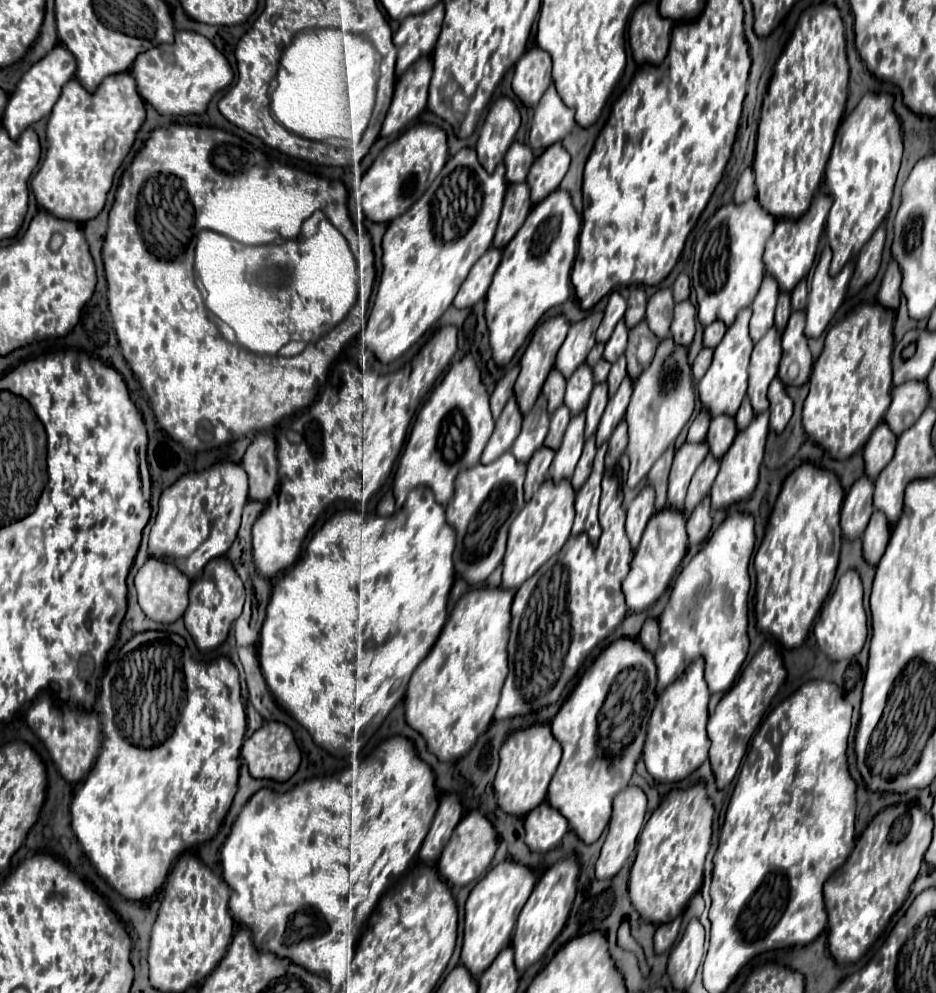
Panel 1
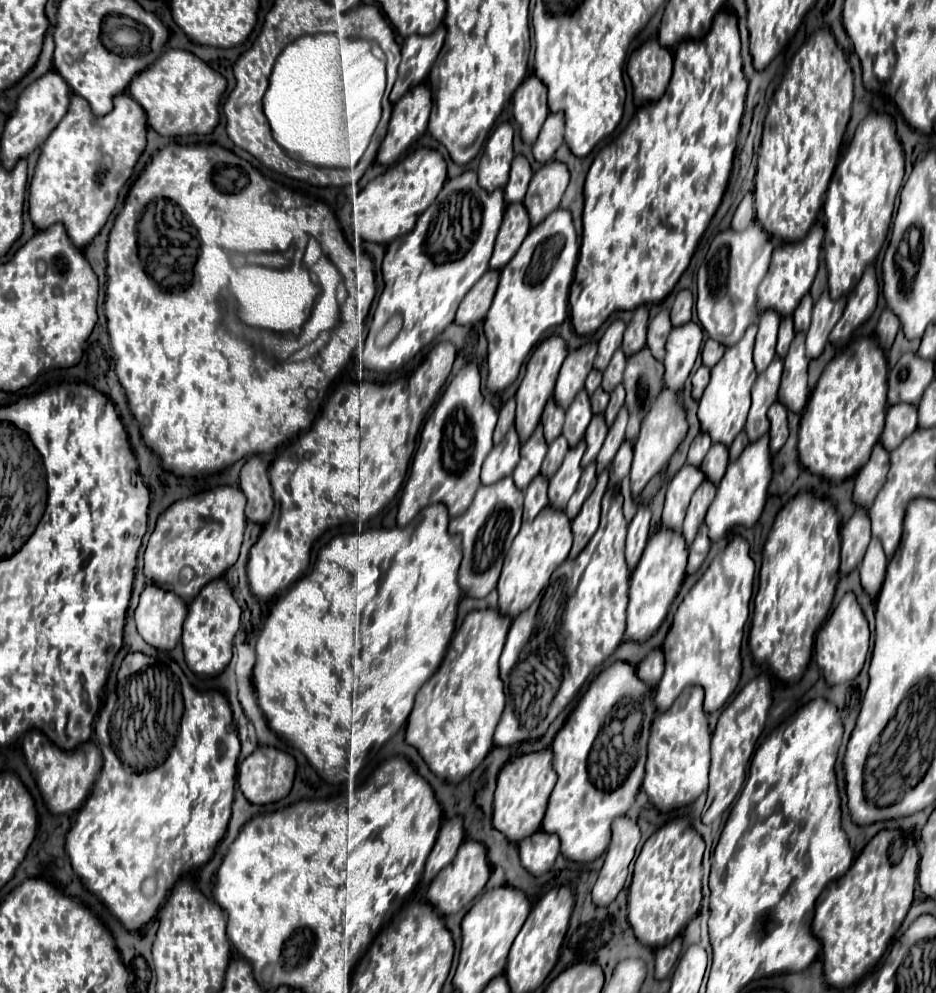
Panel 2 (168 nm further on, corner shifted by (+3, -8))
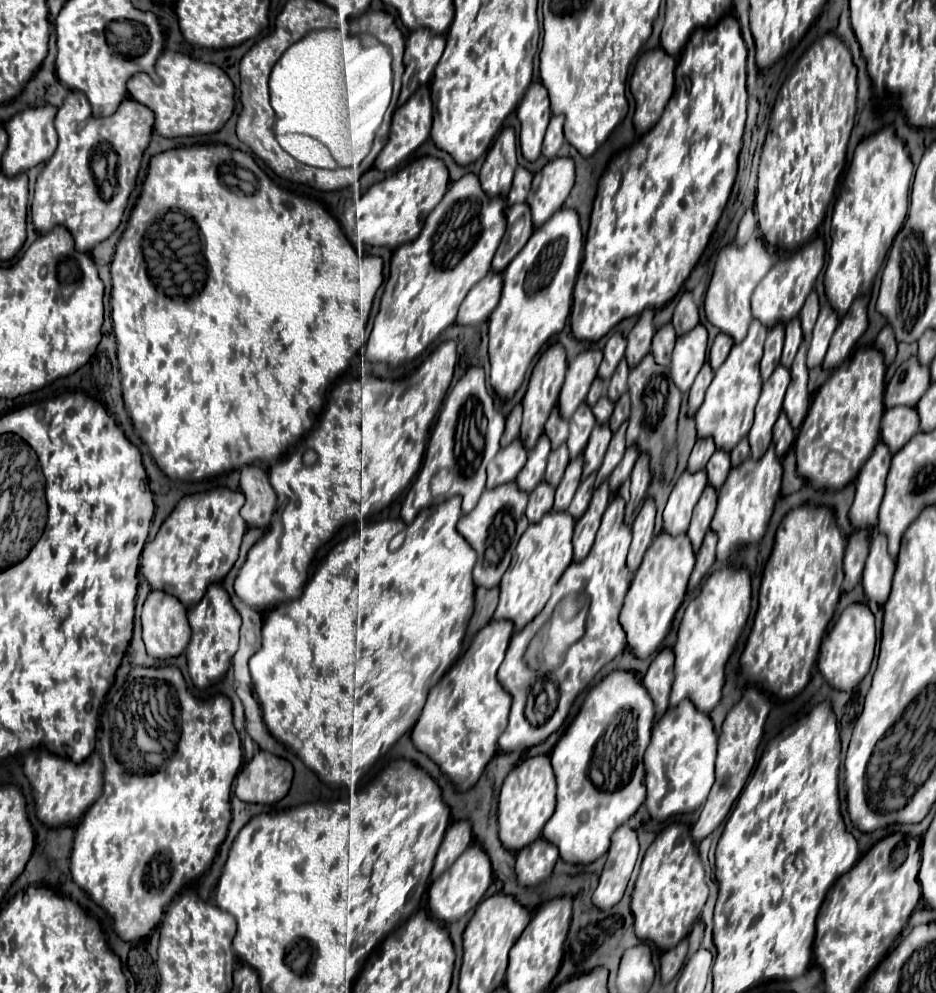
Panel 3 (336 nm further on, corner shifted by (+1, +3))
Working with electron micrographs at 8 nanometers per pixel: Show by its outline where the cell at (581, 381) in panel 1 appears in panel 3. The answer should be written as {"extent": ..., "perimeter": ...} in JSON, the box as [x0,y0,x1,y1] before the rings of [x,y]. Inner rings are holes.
{"extent":[567,404,595,460],"perimeter":[[[581,404],[577,408],[577,412],[573,414],[573,418],[569,420],[569,426],[571,426],[571,434],[569,434],[567,446],[569,446],[571,460],[575,460],[579,454],[583,454],[583,450],[589,442],[591,430],[595,426],[595,416],[593,416],[591,408],[587,404]]]}

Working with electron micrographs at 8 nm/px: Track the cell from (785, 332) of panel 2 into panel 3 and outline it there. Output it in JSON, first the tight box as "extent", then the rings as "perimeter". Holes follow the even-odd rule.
{"extent":[781,318,803,368],"perimeter":[[[793,318],[789,324],[785,324],[785,346],[783,346],[783,356],[781,356],[781,364],[785,368],[791,368],[797,348],[801,346],[801,340],[803,340],[801,322],[799,318]]]}

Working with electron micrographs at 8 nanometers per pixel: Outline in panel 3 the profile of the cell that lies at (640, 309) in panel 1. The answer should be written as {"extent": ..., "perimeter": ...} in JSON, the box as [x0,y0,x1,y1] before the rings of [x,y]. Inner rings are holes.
{"extent":[625,308,655,368],"perimeter":[[[647,308],[647,310],[639,316],[639,322],[635,324],[635,328],[633,328],[633,330],[629,332],[629,336],[627,336],[625,360],[627,360],[629,368],[635,368],[635,366],[649,354],[653,334],[655,334],[655,328],[653,328],[653,310]]]}

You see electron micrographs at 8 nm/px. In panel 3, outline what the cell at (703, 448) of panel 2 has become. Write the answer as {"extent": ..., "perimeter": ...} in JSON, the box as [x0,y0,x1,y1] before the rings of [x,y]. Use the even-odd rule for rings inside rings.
{"extent":[687,438,717,472],"perimeter":[[[701,438],[701,440],[697,440],[695,446],[693,446],[693,452],[691,452],[691,456],[689,456],[689,466],[687,466],[687,470],[689,470],[689,472],[705,470],[707,462],[709,462],[709,458],[713,456],[715,450],[717,450],[717,448],[715,448],[715,442],[713,442],[711,438]]]}

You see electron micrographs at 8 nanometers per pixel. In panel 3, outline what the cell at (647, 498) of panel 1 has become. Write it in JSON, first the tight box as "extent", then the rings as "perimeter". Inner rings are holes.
{"extent":[627,498,655,574],"perimeter":[[[647,498],[633,522],[633,542],[631,542],[629,556],[627,556],[627,566],[633,574],[641,566],[643,554],[653,540],[653,526],[655,526],[655,500]]]}

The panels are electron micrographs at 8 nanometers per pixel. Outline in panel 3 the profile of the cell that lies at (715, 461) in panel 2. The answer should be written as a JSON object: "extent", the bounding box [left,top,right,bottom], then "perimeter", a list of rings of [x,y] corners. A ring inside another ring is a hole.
{"extent":[707,450,731,490],"perimeter":[[[717,450],[709,464],[707,464],[707,476],[709,476],[709,484],[719,490],[721,484],[725,484],[725,476],[729,474],[729,468],[731,468],[731,462],[729,462],[729,454],[723,452],[723,450]]]}

